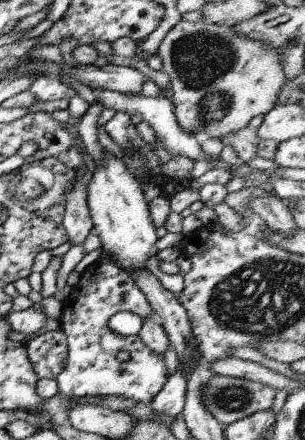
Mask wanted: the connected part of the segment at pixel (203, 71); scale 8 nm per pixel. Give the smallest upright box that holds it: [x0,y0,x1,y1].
[156,19,285,138]

